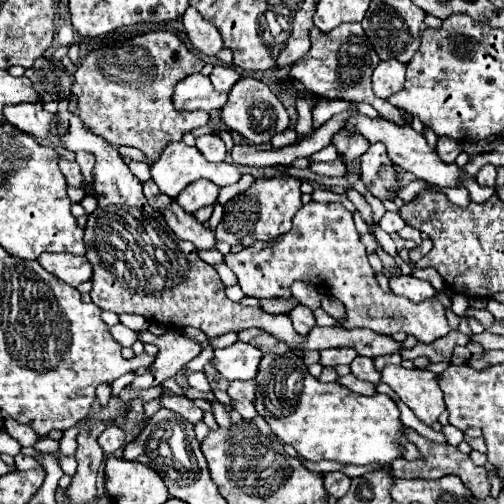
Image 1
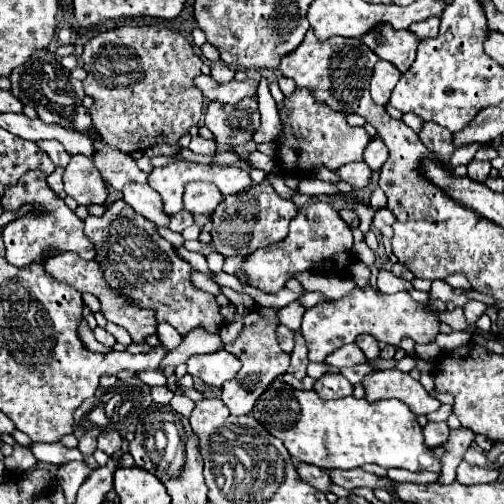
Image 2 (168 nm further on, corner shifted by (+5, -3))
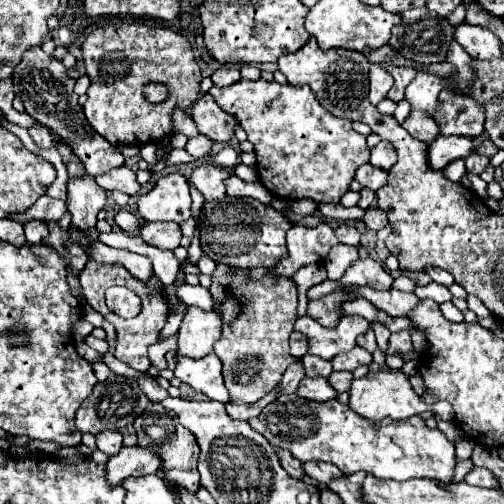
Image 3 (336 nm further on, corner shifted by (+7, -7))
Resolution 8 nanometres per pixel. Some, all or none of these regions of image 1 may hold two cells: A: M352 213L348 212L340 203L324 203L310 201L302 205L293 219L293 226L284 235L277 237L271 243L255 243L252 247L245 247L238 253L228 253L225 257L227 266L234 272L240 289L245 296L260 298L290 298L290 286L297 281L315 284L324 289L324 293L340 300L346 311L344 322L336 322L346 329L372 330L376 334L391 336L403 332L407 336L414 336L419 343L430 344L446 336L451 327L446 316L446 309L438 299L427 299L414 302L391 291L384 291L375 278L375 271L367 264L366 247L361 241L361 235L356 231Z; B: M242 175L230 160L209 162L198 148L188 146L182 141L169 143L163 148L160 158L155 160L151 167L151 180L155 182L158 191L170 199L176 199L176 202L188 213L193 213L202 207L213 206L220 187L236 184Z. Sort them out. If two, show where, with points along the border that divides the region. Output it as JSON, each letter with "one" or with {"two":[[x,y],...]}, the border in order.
{"A":"one","B":{"two":[[219,187],[208,178],[198,178],[189,183],[174,198]]}}

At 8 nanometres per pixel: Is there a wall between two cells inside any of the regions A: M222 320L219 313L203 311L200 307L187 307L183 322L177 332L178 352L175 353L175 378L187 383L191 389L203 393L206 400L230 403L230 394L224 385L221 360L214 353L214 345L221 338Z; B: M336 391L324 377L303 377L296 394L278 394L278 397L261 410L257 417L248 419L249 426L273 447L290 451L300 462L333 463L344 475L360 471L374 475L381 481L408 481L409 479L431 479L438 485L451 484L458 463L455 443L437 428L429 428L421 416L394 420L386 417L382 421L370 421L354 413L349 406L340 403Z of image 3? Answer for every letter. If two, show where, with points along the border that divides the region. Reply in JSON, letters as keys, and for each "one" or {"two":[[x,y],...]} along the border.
{"A":{"two":[[178,352],[185,357],[191,358],[198,358],[211,351],[213,352]]},"B":{"two":[[296,394],[302,398],[318,401],[335,398]]}}

